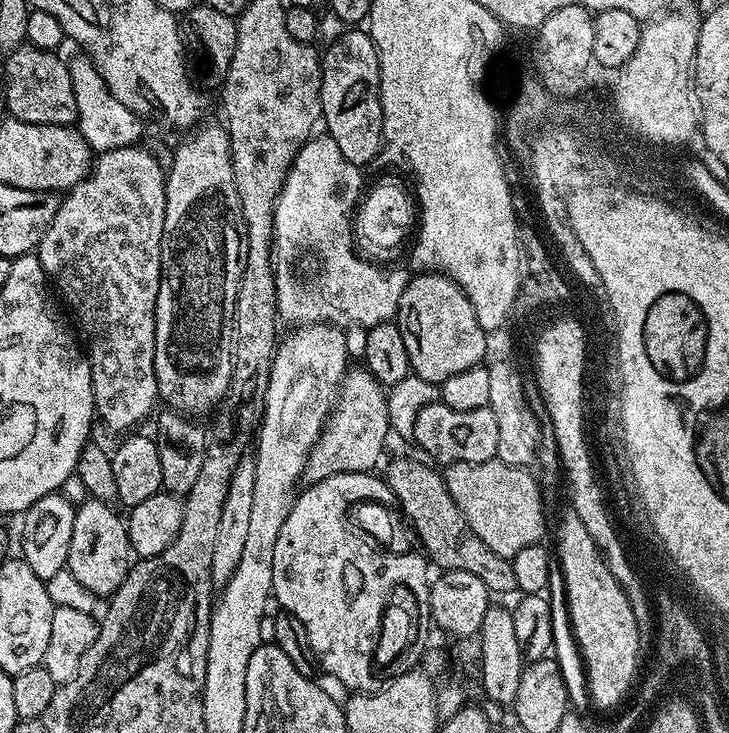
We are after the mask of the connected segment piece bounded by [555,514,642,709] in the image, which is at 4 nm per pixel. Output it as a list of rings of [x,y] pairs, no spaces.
[[[567,516],[556,536],[555,555],[566,582],[572,633],[586,666],[588,698],[594,708],[618,706],[617,701],[626,696],[630,688],[632,672],[642,664],[642,654],[636,650],[637,628],[628,613],[628,604],[622,599],[623,590],[608,568],[603,553],[578,517]]]

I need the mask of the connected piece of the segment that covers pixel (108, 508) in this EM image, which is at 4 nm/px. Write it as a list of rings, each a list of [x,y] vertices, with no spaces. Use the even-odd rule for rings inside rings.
[[[91,498],[75,509],[66,567],[86,590],[101,598],[111,598],[126,578],[134,553],[128,541],[125,519],[112,509],[111,503]]]

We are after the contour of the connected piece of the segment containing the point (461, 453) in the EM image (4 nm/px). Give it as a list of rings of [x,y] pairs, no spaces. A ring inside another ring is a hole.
[[[441,402],[430,403],[417,416],[414,422],[412,440],[424,452],[429,452],[435,463],[447,466],[456,462],[484,463],[495,460],[498,450],[497,419],[492,409],[454,410]]]

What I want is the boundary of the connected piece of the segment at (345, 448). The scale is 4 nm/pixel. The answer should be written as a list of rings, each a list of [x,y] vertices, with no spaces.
[[[364,366],[349,367],[336,389],[332,413],[324,421],[324,429],[310,450],[302,477],[305,485],[322,482],[334,474],[372,472],[384,452],[384,443],[390,437],[385,389]]]

